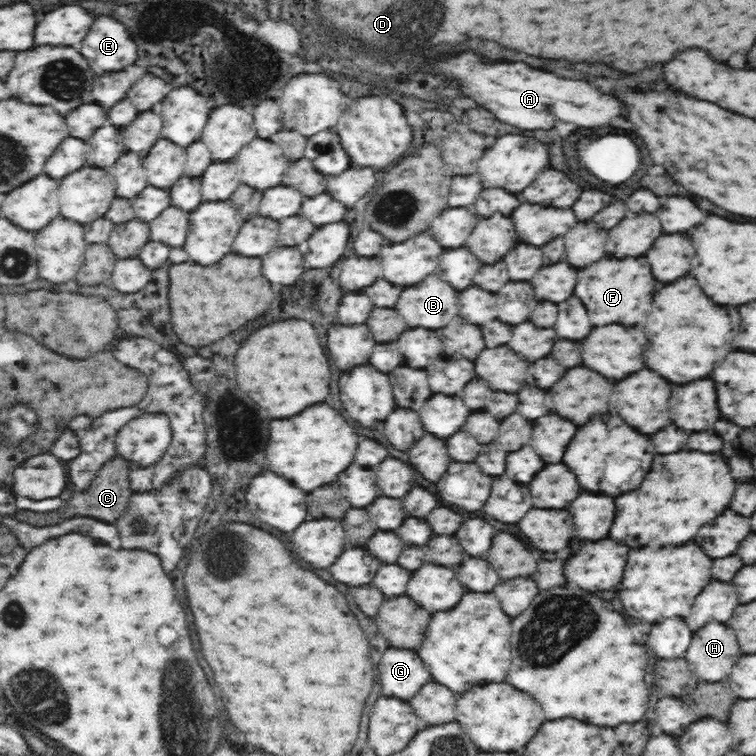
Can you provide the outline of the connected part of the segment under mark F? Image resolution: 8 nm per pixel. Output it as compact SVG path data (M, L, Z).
M640 256L622 260L602 258L582 268L574 294L586 306L592 326L606 326L606 324L632 326L642 322L646 312L650 312L656 290L660 290L660 284L650 274L650 264L646 262L646 258Z

